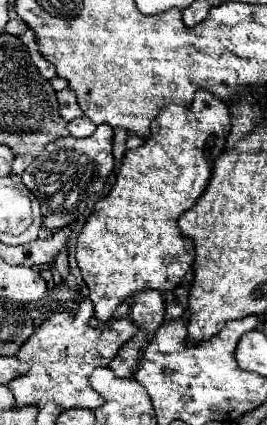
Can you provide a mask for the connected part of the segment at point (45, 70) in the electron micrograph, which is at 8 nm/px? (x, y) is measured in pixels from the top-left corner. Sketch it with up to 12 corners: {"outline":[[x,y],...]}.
{"outline":[[36,41],[28,43],[32,63],[44,79],[56,77],[50,61],[38,53]]}

